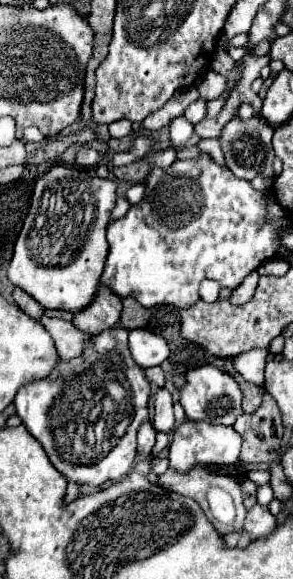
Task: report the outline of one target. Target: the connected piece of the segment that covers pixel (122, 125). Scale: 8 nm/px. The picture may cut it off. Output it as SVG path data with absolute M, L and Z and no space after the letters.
M119 119L119 121L109 125L109 135L111 137L125 137L125 131L131 133L131 121L127 121L127 119Z

